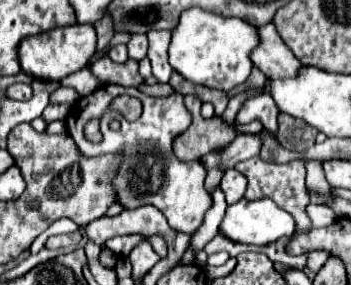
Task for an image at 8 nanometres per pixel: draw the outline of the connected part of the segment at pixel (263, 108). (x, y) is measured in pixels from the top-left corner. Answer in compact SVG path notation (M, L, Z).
M259 95L259 97L247 99L241 105L235 117L235 123L245 125L245 123L251 123L253 119L261 119L265 129L271 129L271 133L277 133L277 113L279 111L277 111L275 101L269 95Z

